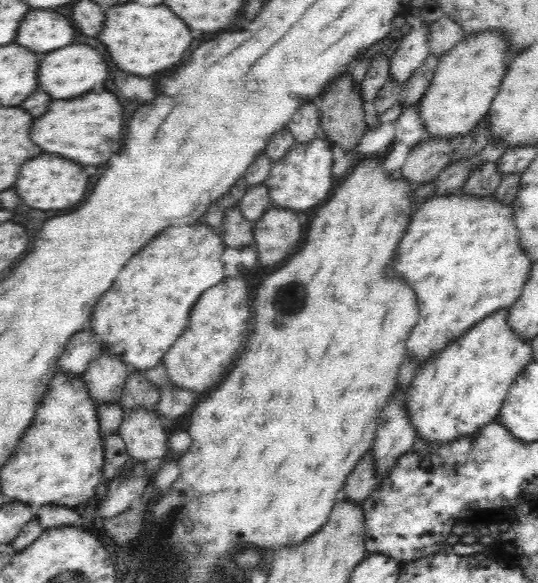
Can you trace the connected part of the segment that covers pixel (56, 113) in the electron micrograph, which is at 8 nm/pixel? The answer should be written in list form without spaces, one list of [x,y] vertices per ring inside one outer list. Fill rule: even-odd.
[[[87,92],[71,100],[53,100],[47,112],[31,126],[29,138],[41,150],[73,160],[81,166],[97,166],[109,160],[121,148],[123,110],[109,92]]]

